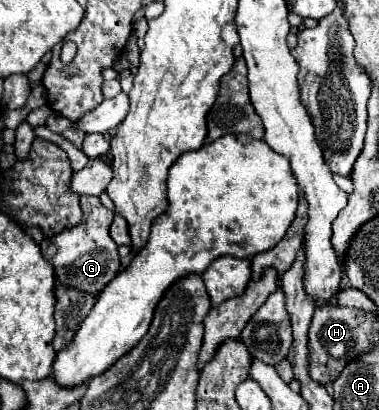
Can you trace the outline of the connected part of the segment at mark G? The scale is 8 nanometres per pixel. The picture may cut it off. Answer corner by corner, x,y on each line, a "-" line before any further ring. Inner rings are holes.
82,196
80,208
82,208
80,224
66,232
60,232
58,236
54,236
54,240
48,240
48,248
44,250
44,254
54,264
56,276
62,280
62,284
74,286
82,292
98,294
120,272
118,246
110,238
110,224
114,212
106,210
98,196

